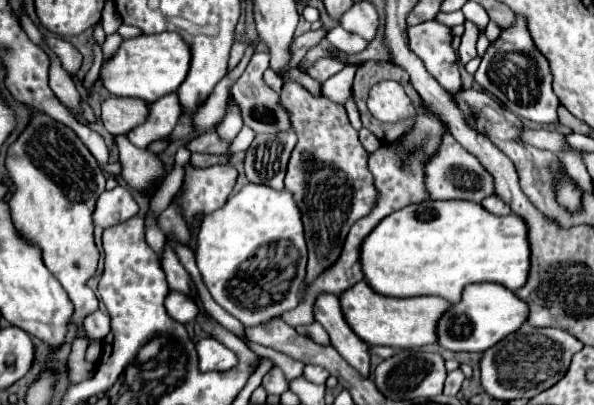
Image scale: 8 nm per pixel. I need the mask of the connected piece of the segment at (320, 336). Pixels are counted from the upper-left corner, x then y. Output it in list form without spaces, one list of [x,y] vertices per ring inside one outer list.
[[[312,322],[310,326],[296,326],[296,330],[298,330],[300,334],[310,336],[310,338],[312,338],[314,342],[318,342],[318,344],[330,344],[326,330],[324,330],[318,322]]]

